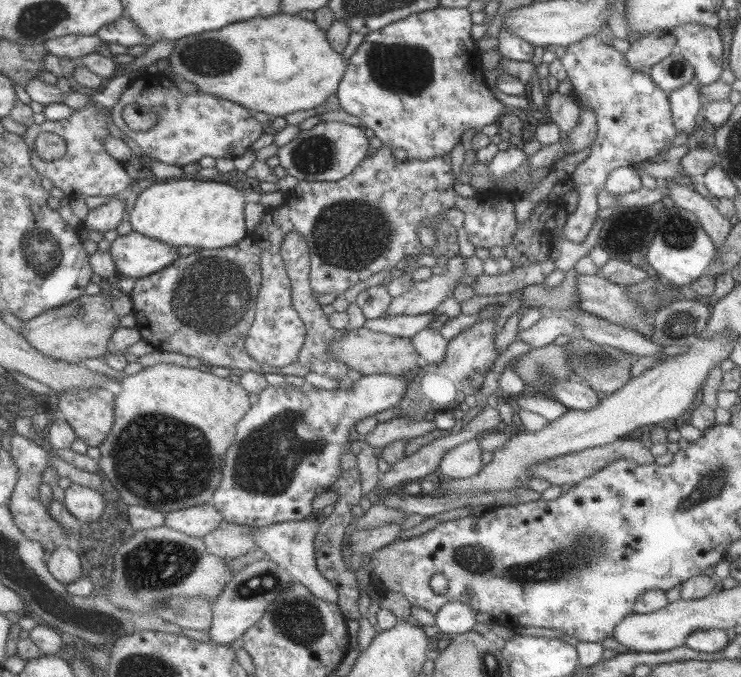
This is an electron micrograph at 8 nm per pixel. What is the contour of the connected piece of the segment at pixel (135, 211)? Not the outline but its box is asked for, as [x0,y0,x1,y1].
[128,176,252,249]

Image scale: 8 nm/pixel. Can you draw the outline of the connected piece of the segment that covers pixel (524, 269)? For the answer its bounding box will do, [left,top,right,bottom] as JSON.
[470,257,555,297]

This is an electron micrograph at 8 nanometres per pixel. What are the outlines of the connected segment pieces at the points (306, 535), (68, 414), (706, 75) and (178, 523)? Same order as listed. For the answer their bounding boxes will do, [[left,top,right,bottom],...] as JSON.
[[254,516,340,602],[59,388,116,447],[671,24,723,85],[166,502,224,539]]

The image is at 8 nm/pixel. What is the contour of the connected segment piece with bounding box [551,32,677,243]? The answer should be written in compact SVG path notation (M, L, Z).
M599 32L585 35L580 41L567 45L560 62L566 70L567 80L571 82L572 91L576 92L576 103L579 110L591 109L597 125L596 137L589 146L587 158L581 161L569 176L573 188L578 192L575 211L566 216L566 221L561 228L561 238L555 236L551 231L552 243L556 243L558 240L580 243L585 240L586 234L591 230L590 226L596 219L597 210L599 210L597 196L604 188L607 175L616 168L631 167L633 164L659 155L662 150L671 146L671 140L677 134L677 130L672 121L667 93L653 84L648 73L633 70L629 65L626 65L625 55L612 45L605 44Z

